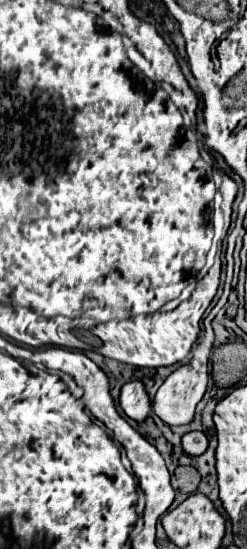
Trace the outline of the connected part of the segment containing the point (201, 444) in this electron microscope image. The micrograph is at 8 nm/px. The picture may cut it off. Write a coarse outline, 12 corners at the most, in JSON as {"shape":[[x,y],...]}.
{"shape":[[201,431],[183,437],[183,451],[199,457],[207,449],[207,437]]}

